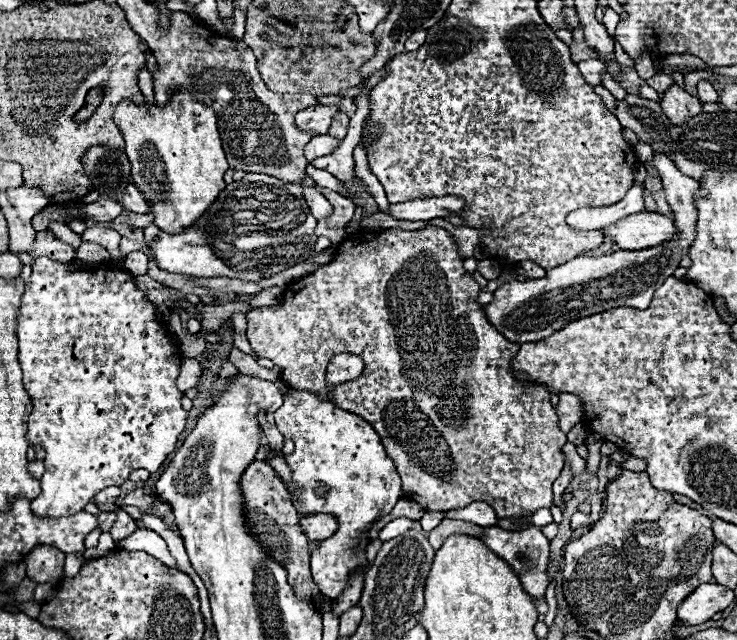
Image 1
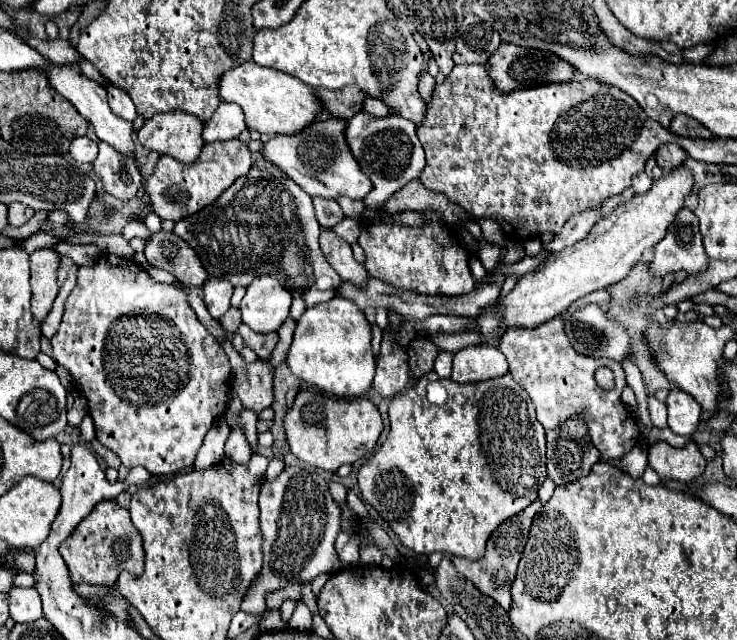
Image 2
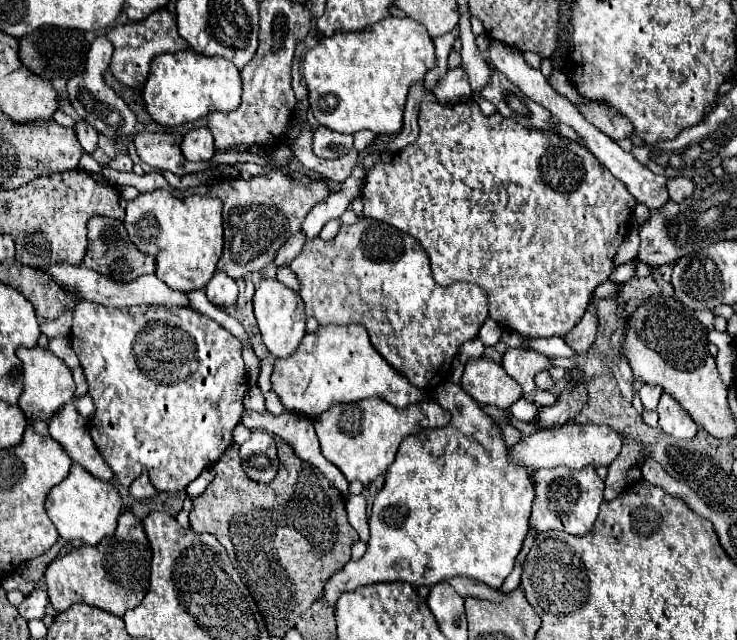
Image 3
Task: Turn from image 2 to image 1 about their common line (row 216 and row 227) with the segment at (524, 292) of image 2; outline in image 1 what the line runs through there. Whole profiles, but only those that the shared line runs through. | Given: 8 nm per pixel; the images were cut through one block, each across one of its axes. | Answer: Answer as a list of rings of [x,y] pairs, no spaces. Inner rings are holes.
[[[638,212],[610,224],[602,234],[622,250],[640,250],[674,238],[676,226],[674,220],[658,212]]]

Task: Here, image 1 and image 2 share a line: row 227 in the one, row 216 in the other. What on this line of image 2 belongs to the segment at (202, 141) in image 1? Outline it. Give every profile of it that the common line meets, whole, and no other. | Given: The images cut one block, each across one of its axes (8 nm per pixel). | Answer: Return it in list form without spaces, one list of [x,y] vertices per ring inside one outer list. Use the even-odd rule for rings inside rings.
[[[226,140],[218,144],[206,144],[194,164],[182,164],[172,156],[160,156],[152,176],[146,180],[144,190],[150,200],[150,206],[160,220],[178,222],[182,216],[196,214],[204,206],[212,204],[226,188],[234,184],[236,178],[248,174],[252,164],[250,150],[240,140]]]

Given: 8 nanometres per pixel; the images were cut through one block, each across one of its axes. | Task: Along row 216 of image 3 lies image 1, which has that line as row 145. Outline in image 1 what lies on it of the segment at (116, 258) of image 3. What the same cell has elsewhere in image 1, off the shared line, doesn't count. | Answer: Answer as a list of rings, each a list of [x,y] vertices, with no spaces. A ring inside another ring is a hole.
[[[96,144],[82,158],[84,170],[90,176],[94,190],[112,200],[120,200],[126,194],[126,186],[132,184],[130,162],[124,150]]]

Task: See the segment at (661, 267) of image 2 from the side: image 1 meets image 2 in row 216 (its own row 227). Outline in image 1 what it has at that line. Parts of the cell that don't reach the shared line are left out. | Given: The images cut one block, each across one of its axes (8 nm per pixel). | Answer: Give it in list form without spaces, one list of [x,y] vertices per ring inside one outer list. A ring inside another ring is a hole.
[[[654,152],[654,168],[660,172],[666,202],[674,212],[674,224],[678,234],[652,248],[644,250],[616,250],[604,256],[578,256],[566,264],[560,264],[546,272],[540,280],[518,282],[514,278],[506,278],[504,284],[494,292],[494,300],[484,306],[488,320],[510,340],[516,344],[546,340],[568,322],[578,320],[582,316],[592,316],[594,312],[604,312],[618,306],[630,308],[648,308],[654,292],[674,274],[680,266],[680,260],[688,254],[690,246],[696,238],[696,216],[694,208],[694,192],[698,192],[700,184],[678,172],[674,162],[665,154]]]

